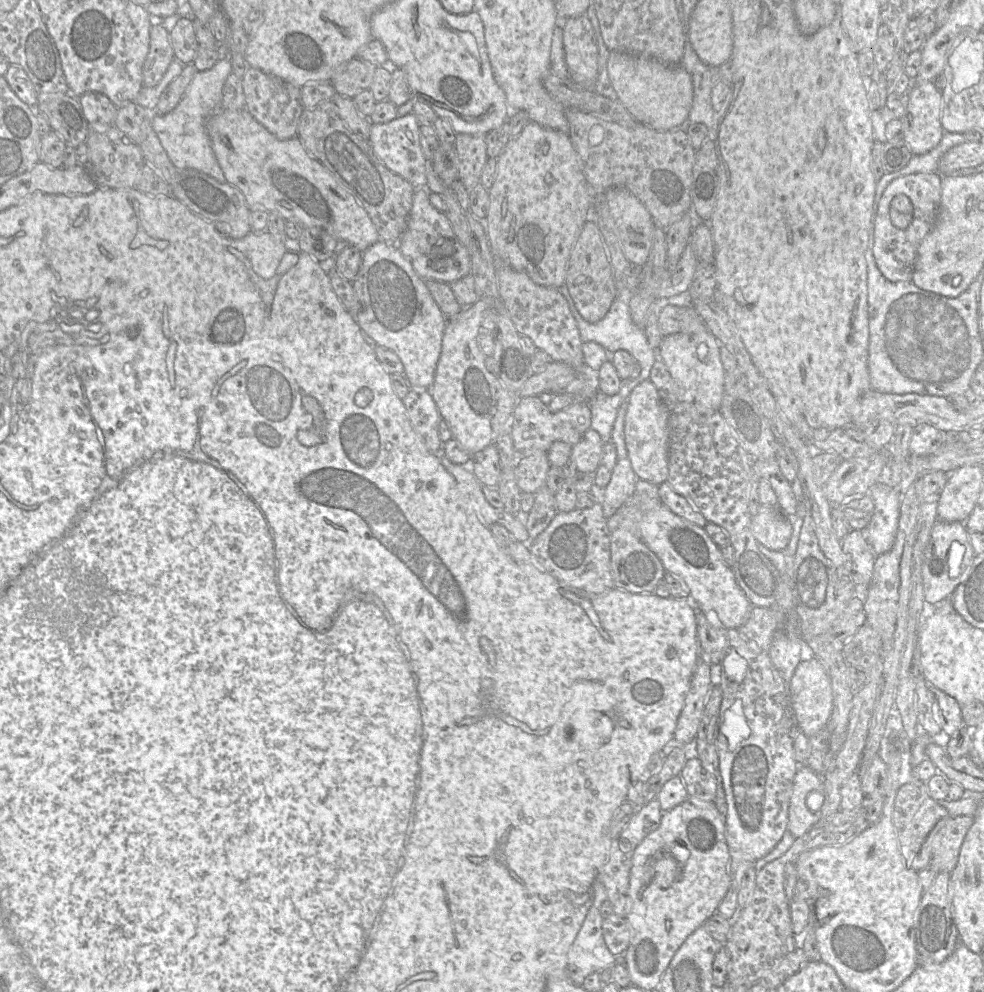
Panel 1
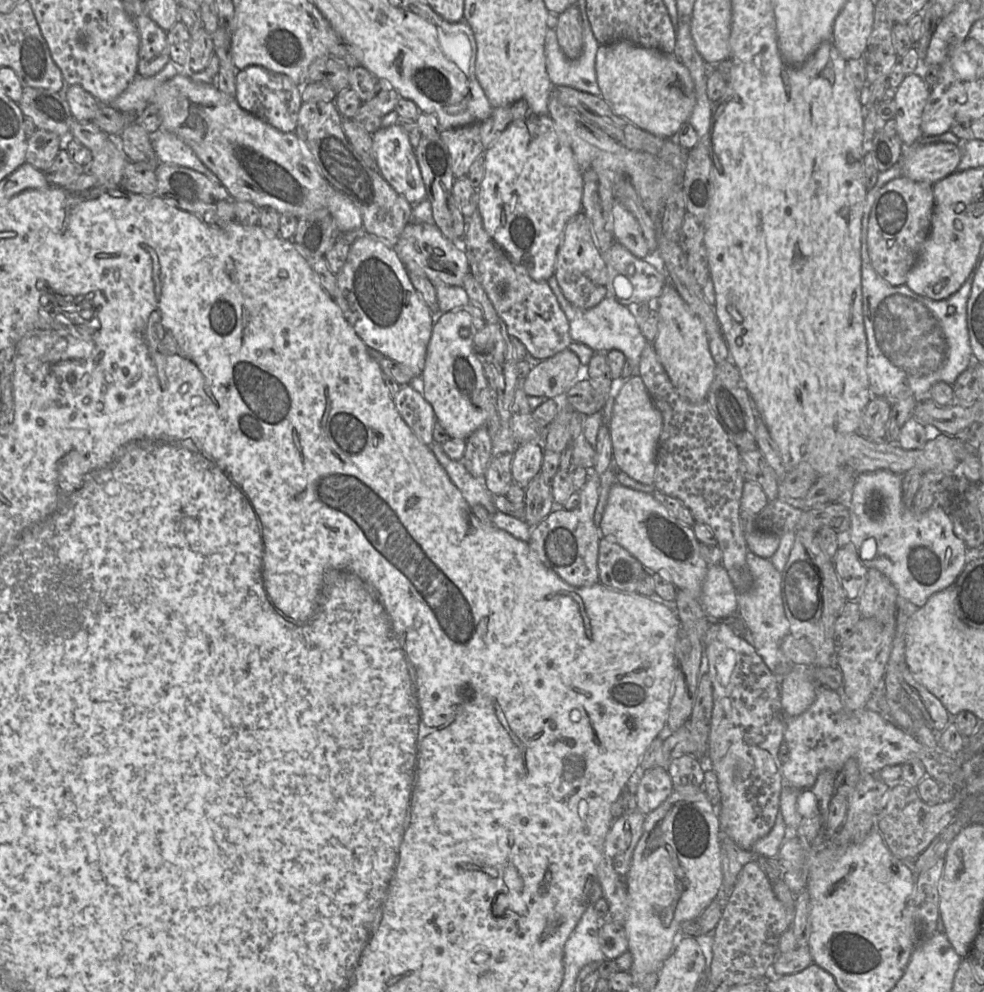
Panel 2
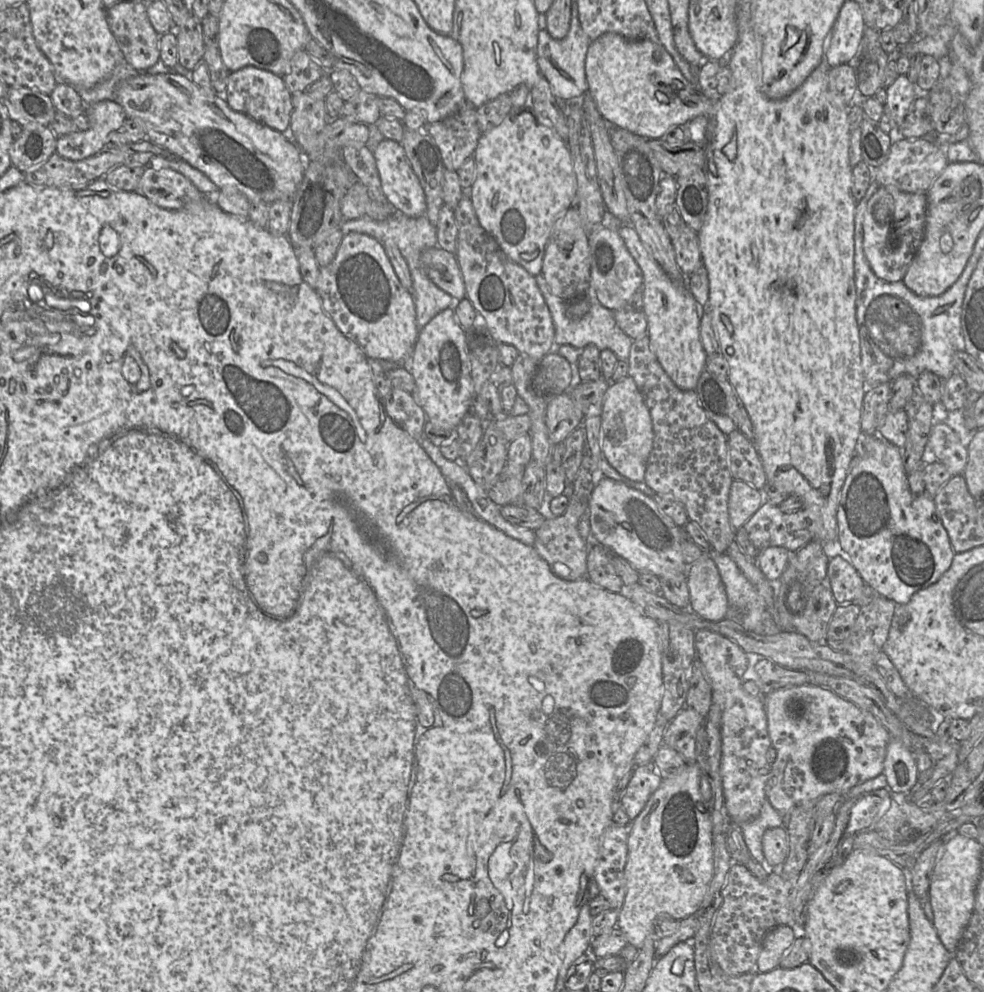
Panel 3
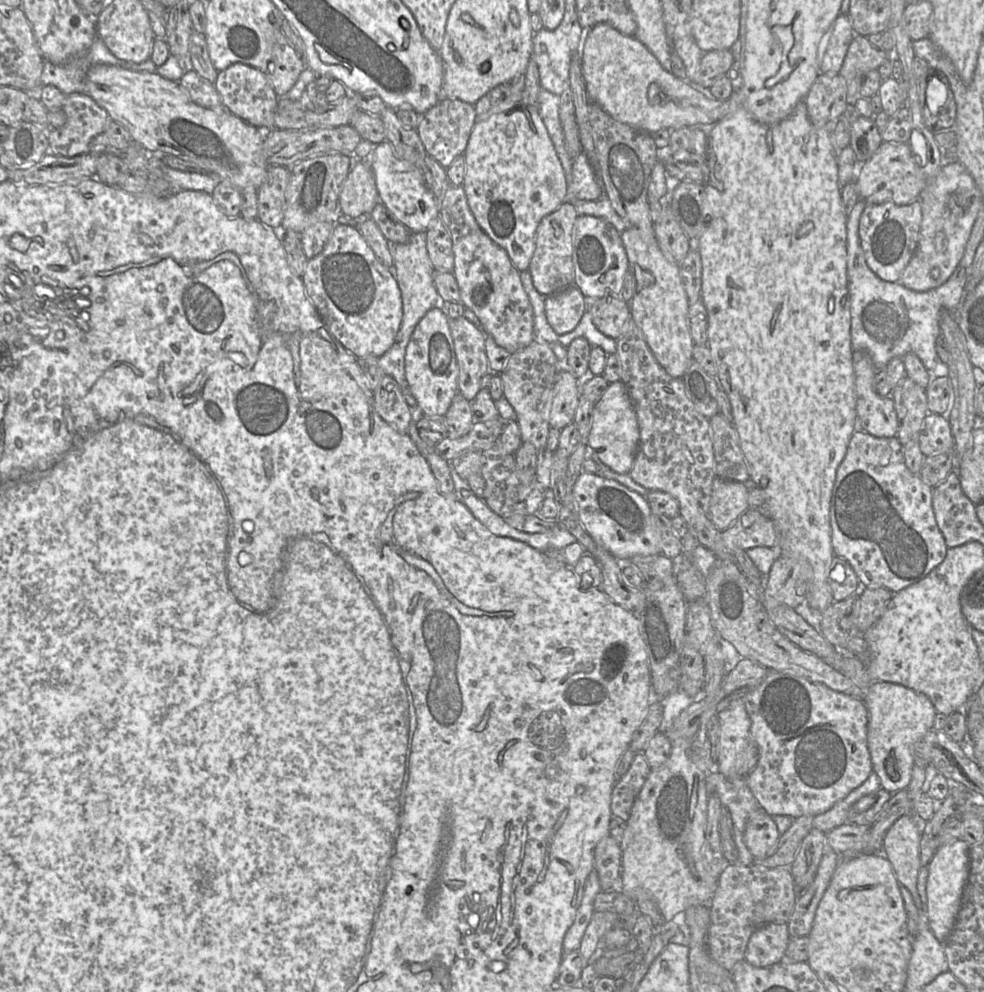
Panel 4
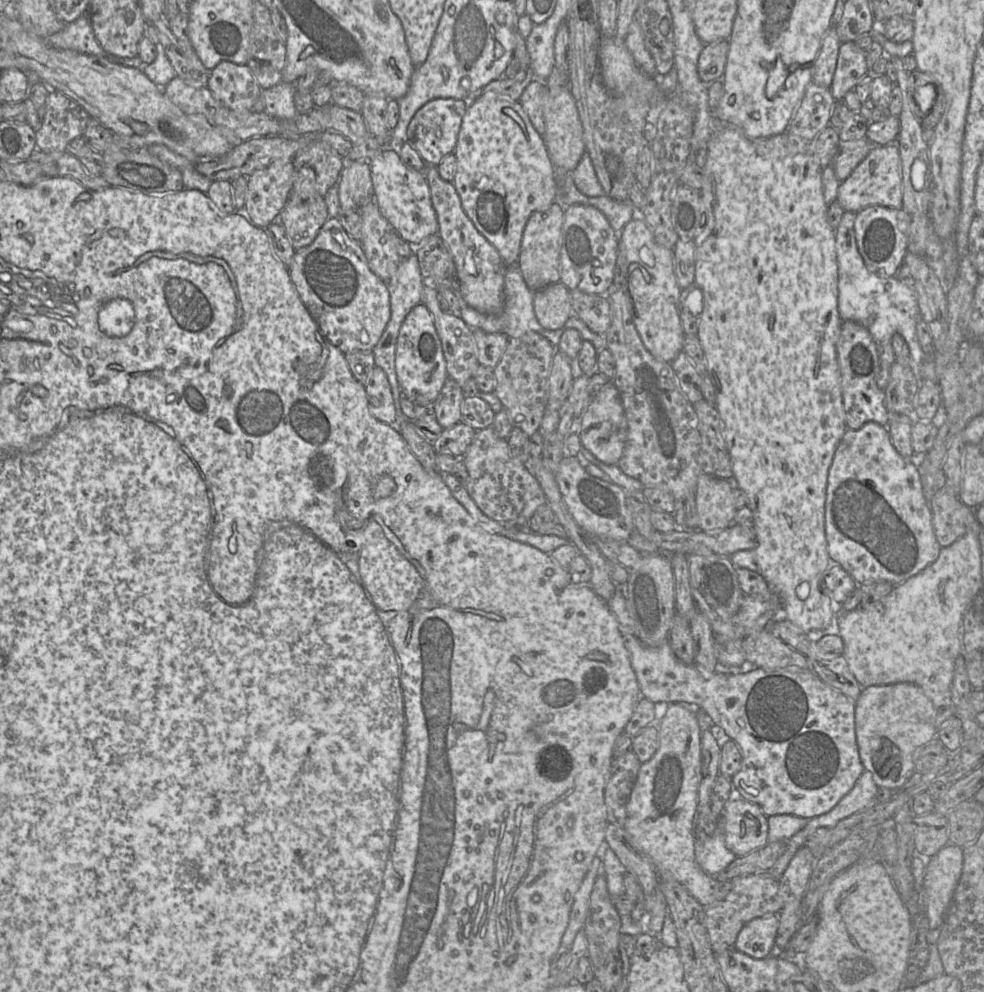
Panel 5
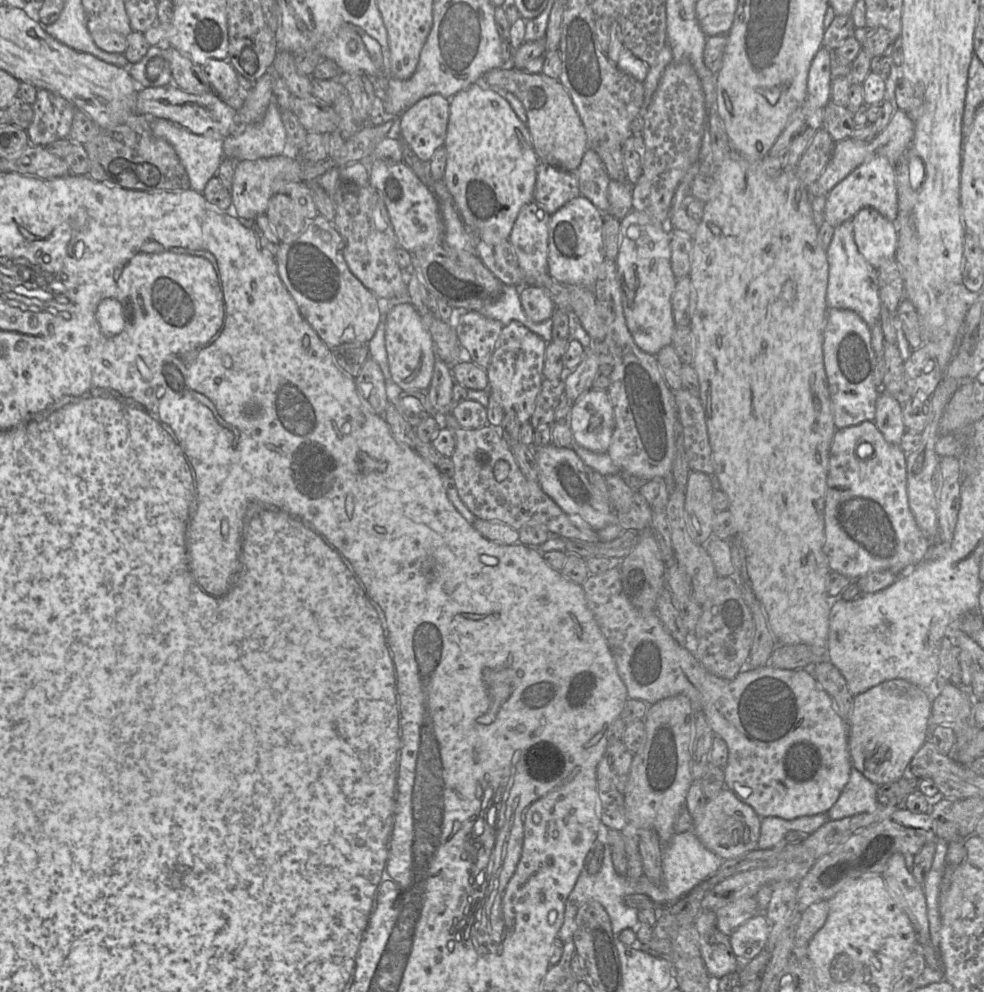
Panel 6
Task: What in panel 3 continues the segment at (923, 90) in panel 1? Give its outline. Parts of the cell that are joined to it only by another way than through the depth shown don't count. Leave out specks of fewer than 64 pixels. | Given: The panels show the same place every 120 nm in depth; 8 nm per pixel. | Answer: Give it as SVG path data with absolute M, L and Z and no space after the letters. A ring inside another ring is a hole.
M899 75L894 83L886 88L885 112L900 126L917 95L919 86L907 76Z

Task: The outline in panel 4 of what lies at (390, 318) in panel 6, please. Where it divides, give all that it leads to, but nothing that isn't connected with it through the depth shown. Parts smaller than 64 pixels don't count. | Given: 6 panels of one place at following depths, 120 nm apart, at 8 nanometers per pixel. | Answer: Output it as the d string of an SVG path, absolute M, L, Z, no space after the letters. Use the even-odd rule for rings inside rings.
M445 304L430 309L416 325L405 353L405 376L422 415L442 415L448 411L458 391L459 368Z

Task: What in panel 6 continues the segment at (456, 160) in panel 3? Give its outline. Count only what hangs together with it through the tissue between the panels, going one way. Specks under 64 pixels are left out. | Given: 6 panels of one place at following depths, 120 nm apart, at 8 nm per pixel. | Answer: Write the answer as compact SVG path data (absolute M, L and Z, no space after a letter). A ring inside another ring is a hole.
M438 94L422 98L399 117L400 136L422 162L430 162L435 150L444 146L449 120L449 100Z

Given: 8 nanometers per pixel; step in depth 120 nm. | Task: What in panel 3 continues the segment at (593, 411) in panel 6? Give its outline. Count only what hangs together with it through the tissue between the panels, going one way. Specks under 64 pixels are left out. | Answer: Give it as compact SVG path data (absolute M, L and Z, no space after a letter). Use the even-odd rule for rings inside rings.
M631 376L609 382L600 417L600 444L603 456L622 476L643 482L648 457L653 447L654 431L649 408Z

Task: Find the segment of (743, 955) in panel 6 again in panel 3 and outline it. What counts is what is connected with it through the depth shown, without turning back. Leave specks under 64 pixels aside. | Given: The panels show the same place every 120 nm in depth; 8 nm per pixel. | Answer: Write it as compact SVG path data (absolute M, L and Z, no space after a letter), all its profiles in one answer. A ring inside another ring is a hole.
M778 926L764 936L757 960L757 971L767 973L779 967L799 931L794 926Z

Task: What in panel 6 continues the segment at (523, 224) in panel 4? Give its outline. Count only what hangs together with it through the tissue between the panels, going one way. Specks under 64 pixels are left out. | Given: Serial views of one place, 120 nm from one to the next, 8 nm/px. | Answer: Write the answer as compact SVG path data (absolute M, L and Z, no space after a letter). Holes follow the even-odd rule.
M478 81L459 91L449 101L449 120L444 143L447 152L444 183L464 224L476 228L483 241L498 244L509 240L520 210L533 201L536 168L540 160L535 153L530 132L510 103L484 81Z

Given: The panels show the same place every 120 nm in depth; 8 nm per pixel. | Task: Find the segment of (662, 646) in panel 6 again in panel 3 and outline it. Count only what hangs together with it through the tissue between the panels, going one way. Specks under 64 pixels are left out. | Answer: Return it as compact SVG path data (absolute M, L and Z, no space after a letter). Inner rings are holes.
M804 684L799 686L790 686L768 693L765 698L765 710L767 714L769 737L772 747L775 748L777 753L775 761L771 764L771 772L765 786L765 793L767 801L769 801L772 807L781 814L789 814L791 810L802 803L809 800L817 800L826 794L839 793L843 795L851 788L883 773L886 750L892 737L889 731L873 714L857 706L853 702L844 699L830 690L823 689L820 686Z

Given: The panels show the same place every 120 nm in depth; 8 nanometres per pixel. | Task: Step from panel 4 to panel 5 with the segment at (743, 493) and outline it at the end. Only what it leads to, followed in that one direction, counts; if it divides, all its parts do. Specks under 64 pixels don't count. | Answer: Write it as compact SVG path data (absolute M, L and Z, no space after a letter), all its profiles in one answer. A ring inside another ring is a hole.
M705 473L698 476L695 504L698 528L701 531L723 530L734 524L737 508L734 505L733 481Z

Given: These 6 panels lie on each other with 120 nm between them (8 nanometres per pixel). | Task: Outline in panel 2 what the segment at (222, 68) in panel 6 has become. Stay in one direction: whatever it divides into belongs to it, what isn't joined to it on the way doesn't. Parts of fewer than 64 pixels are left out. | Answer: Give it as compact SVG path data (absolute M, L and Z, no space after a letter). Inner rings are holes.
M249 66L236 74L235 99L239 106L283 133L293 133L296 129L303 103L301 91L302 87L287 76L268 71L261 66Z

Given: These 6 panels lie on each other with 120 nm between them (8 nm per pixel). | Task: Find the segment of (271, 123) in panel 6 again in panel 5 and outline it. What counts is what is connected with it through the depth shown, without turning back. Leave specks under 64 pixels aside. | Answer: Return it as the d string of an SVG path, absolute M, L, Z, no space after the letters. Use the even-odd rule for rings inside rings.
M283 82L274 87L262 89L261 96L253 107L253 111L263 111L279 119L291 119L298 114L294 104L296 90L295 83Z

